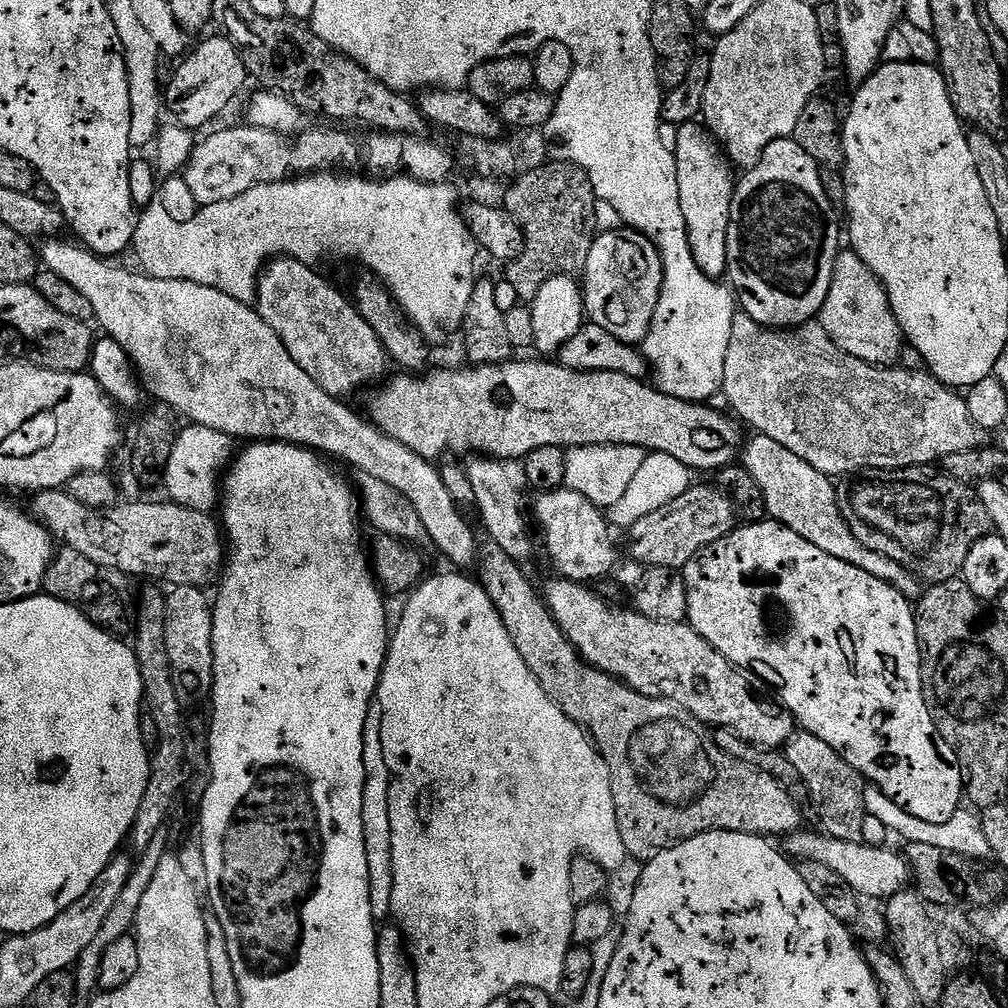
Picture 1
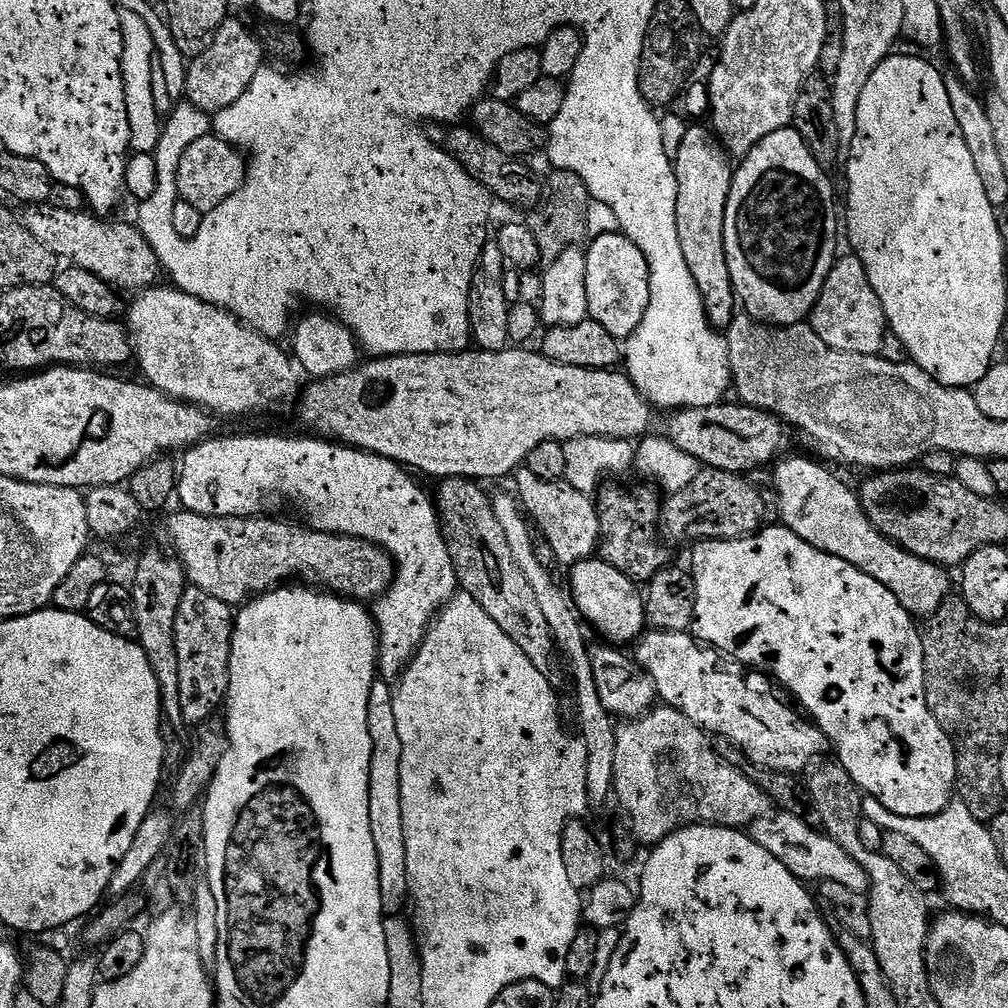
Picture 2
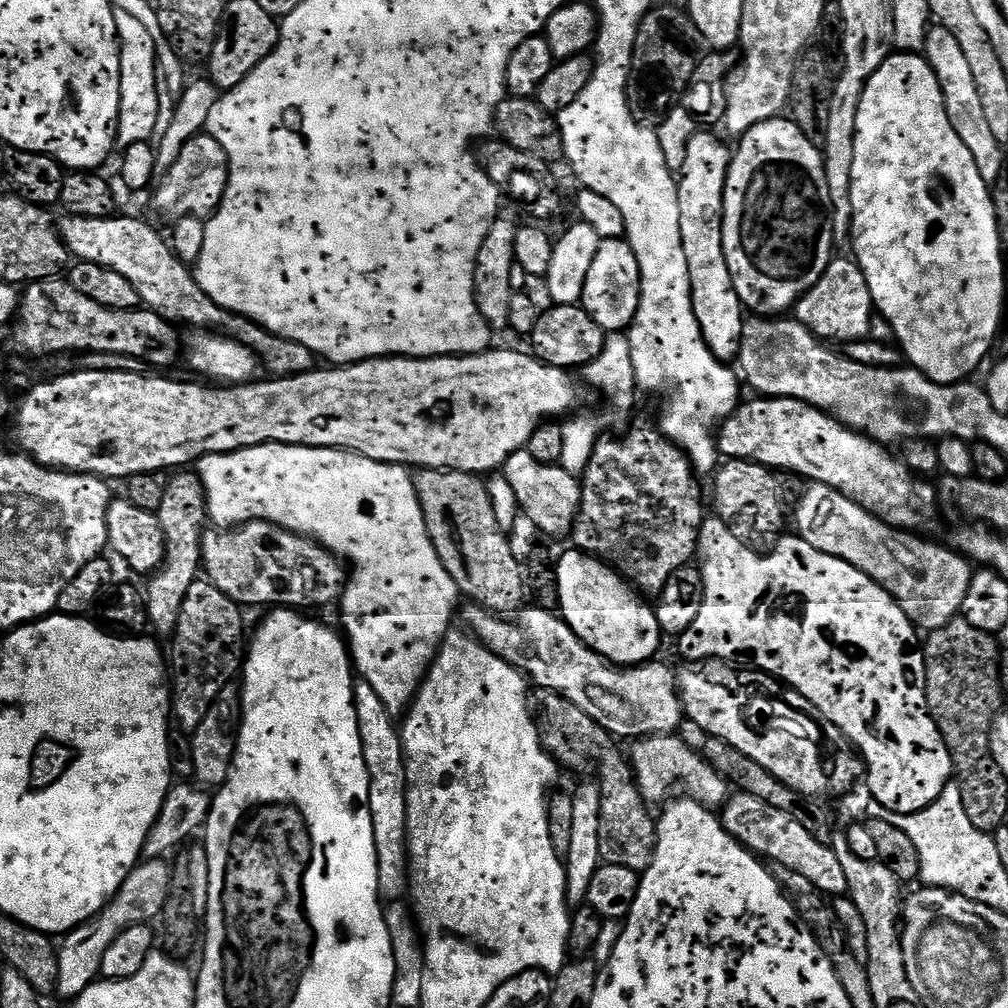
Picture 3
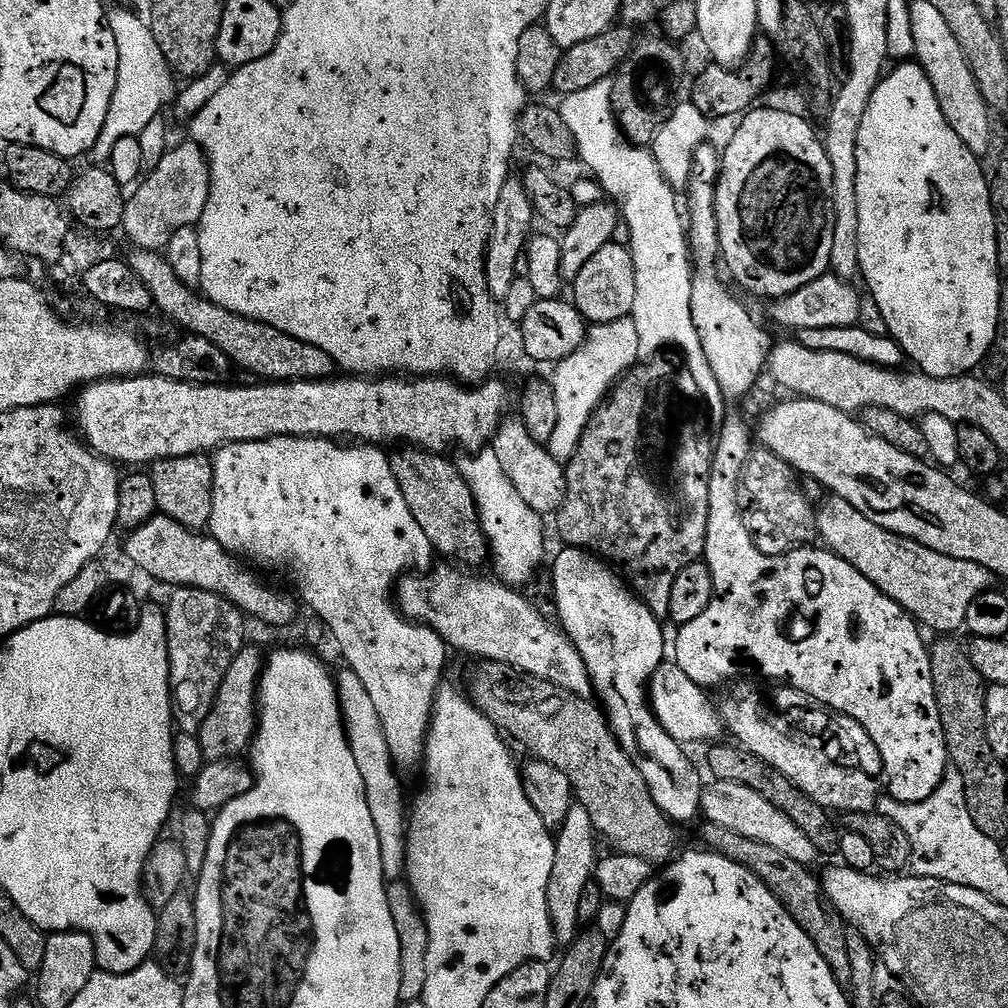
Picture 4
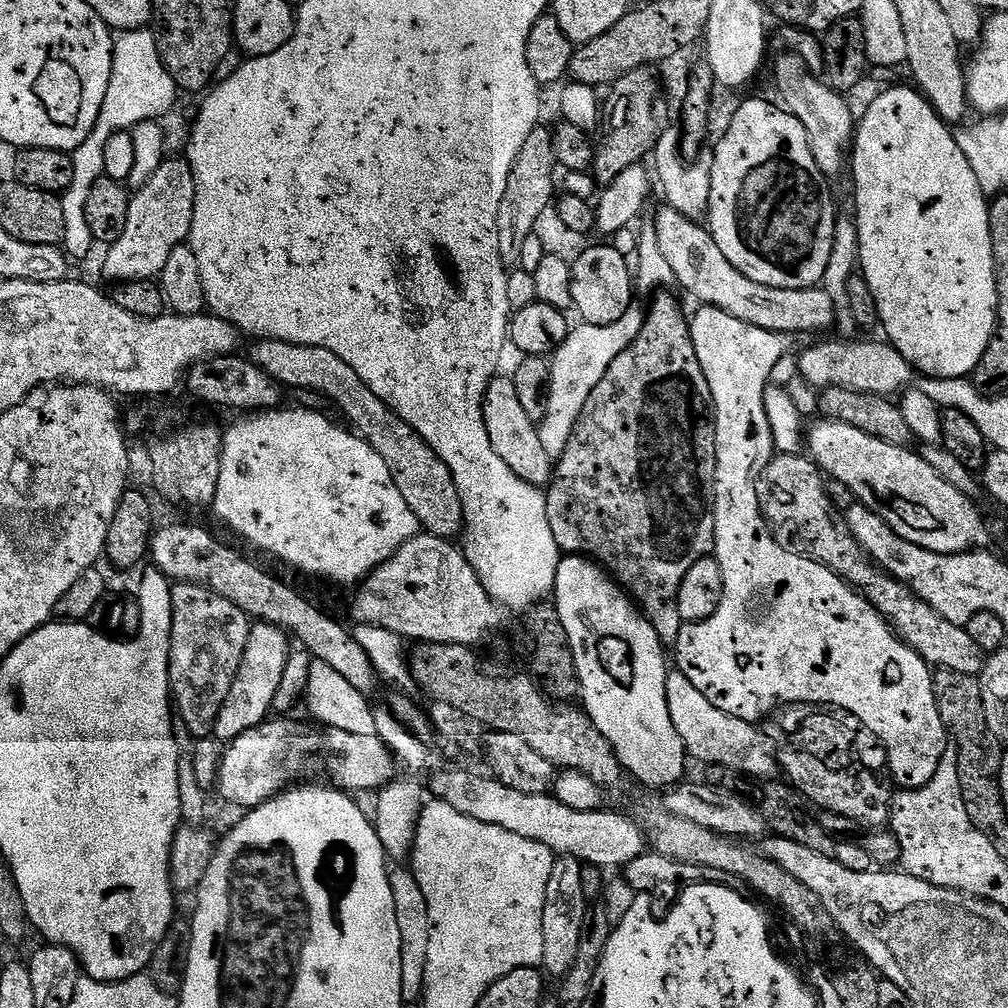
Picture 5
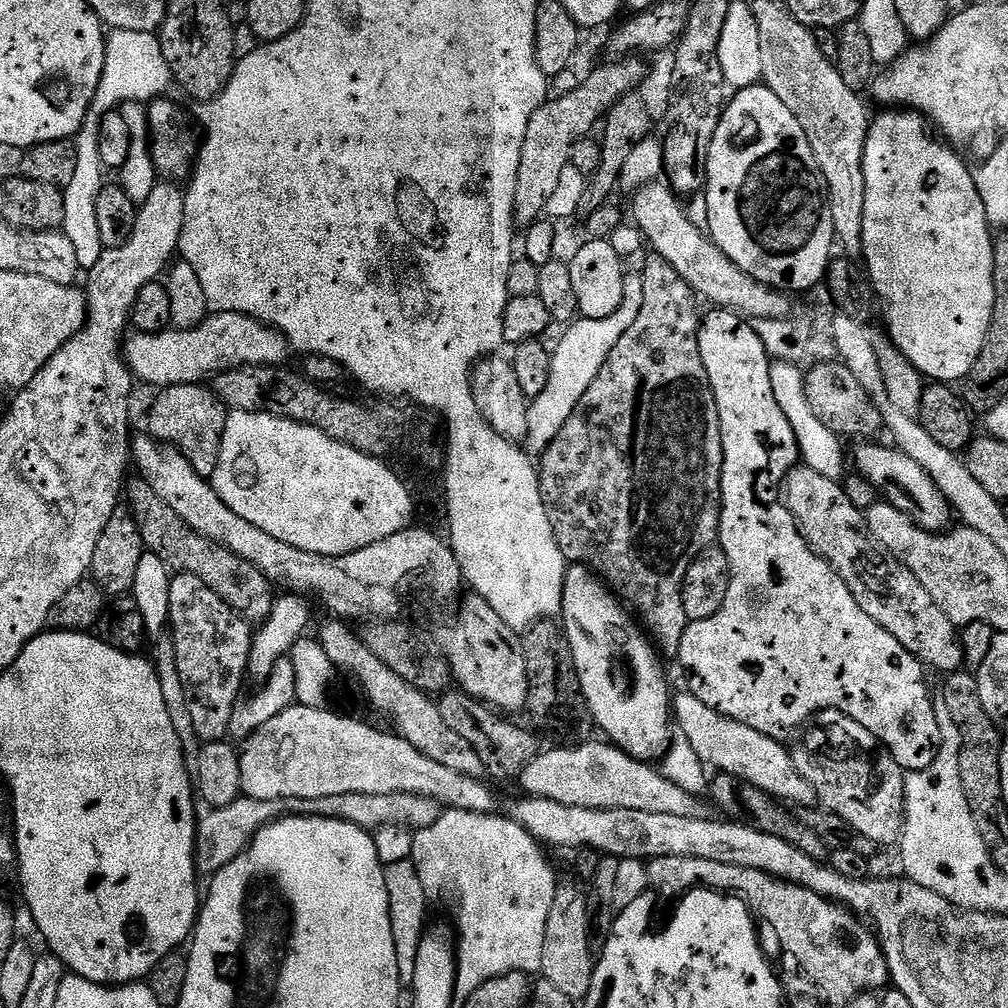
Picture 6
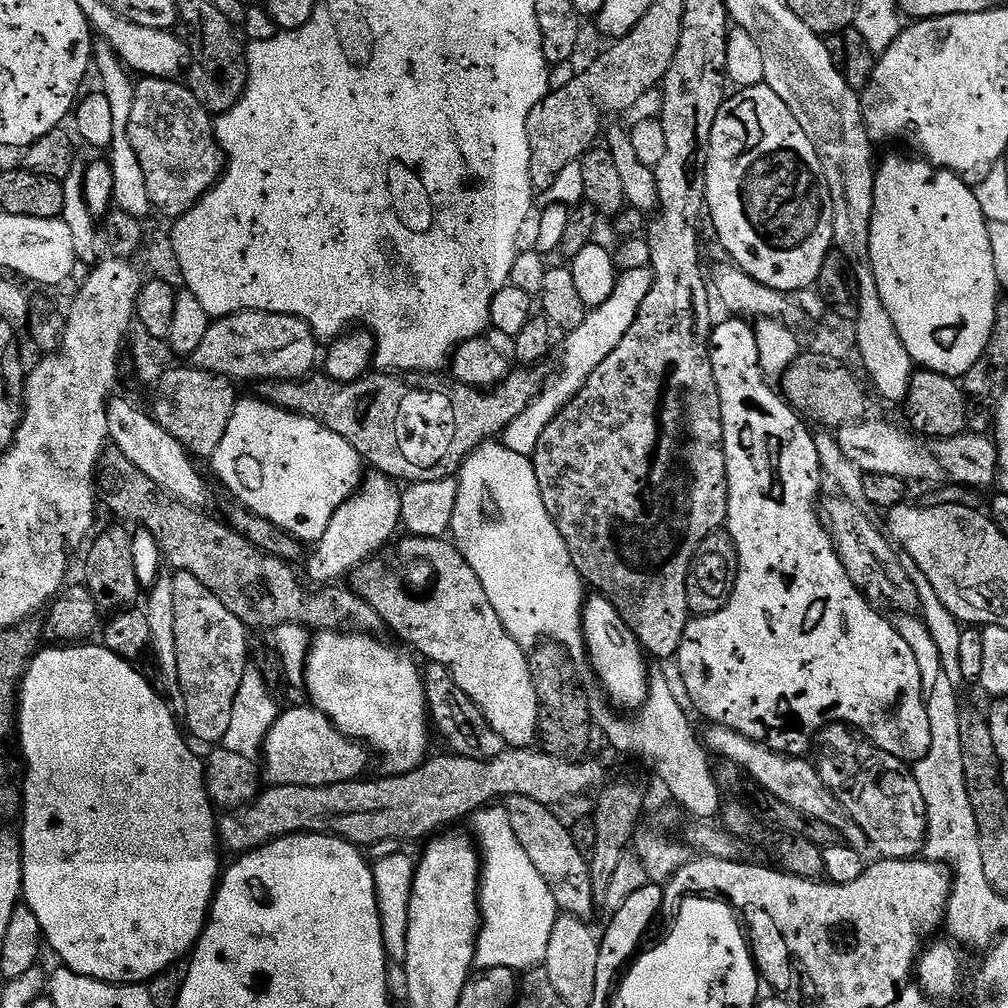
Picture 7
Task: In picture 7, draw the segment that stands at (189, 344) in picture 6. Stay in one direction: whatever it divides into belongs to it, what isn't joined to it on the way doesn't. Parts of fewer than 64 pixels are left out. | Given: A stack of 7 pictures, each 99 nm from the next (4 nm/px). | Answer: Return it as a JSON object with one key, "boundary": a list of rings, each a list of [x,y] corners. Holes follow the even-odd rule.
{"boundary":[[[239,312],[233,316],[221,316],[213,319],[212,325],[206,330],[206,338],[202,338],[202,346],[198,346],[198,350],[190,357],[191,363],[202,369],[204,372],[213,372],[219,376],[226,376],[233,382],[241,382],[240,380],[252,380],[251,382],[263,382],[266,380],[302,380],[313,375],[315,366],[318,364],[318,356],[316,360],[316,347],[318,341],[316,335],[310,330],[310,326],[306,321],[297,316],[283,316],[282,314],[274,314],[273,312]]]}

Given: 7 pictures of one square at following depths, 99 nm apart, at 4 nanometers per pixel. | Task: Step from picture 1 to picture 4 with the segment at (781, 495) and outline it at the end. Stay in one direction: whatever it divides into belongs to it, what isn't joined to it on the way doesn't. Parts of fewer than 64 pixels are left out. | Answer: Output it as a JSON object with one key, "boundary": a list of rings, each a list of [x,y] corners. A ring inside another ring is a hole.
{"boundary":[[[837,496],[825,499],[819,505],[816,523],[822,540],[824,536],[823,543],[831,551],[850,562],[854,570],[874,582],[882,594],[898,602],[898,606],[906,609],[908,615],[925,629],[928,627],[940,632],[936,634],[956,634],[952,632],[961,631],[966,610],[970,610],[970,602],[993,587],[992,573],[982,566],[974,562],[962,562],[962,558],[938,554],[918,542],[882,530],[882,526],[870,522],[866,514],[858,514],[850,502]]]}

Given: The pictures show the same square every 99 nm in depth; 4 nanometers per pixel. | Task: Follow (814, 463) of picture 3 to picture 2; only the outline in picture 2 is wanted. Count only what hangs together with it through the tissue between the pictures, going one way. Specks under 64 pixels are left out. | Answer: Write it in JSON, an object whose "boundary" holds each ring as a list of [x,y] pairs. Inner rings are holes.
{"boundary":[[[721,402],[705,408],[682,408],[671,413],[667,439],[674,447],[690,454],[704,468],[717,468],[737,474],[748,474],[759,464],[771,465],[784,448],[785,425],[771,412],[749,408],[739,402]]]}

